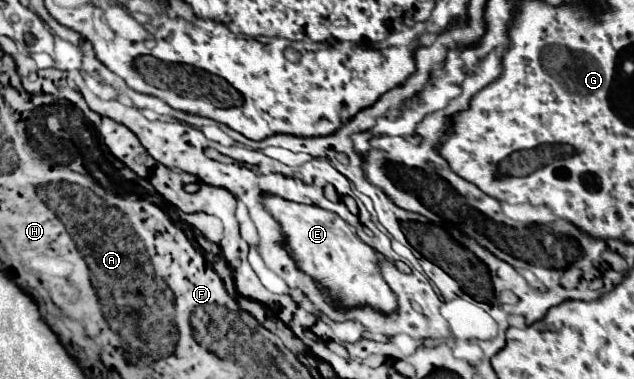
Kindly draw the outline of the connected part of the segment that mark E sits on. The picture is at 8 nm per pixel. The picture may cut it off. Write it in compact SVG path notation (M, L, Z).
M265 194L263 200L265 208L281 224L281 230L287 238L287 250L295 258L297 266L315 278L329 300L339 300L345 308L359 304L369 304L371 308L383 312L393 312L397 308L395 294L385 284L377 268L381 256L371 246L363 244L351 226L345 224L337 214L319 206L305 206L271 194Z

